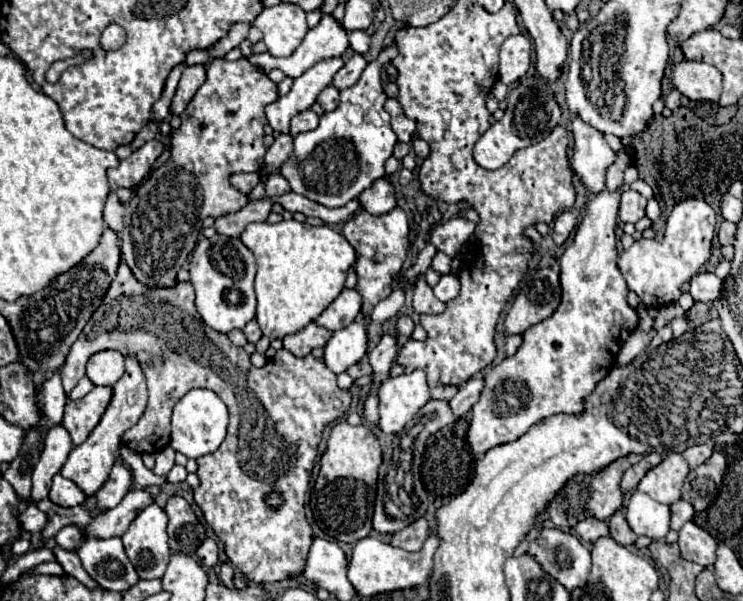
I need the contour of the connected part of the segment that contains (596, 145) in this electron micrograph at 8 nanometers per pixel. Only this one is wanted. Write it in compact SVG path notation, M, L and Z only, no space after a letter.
M580 117L572 119L574 133L574 155L572 167L578 173L584 187L592 193L604 191L606 169L616 161L616 151L606 143L604 133L584 123Z

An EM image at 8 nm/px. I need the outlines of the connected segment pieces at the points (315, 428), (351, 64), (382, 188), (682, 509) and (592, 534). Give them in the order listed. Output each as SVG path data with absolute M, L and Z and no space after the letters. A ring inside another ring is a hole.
M120 263L102 305L96 309L76 343L70 347L70 353L62 367L62 385L64 391L70 393L72 387L84 377L86 361L98 351L118 349L124 355L134 353L142 365L150 393L148 407L142 413L140 421L122 437L124 445L136 453L158 453L168 445L172 407L190 389L206 387L220 395L230 413L228 435L218 451L196 460L200 487L194 489L194 499L202 509L206 523L224 541L226 555L232 565L250 583L278 583L302 573L306 567L308 549L314 537L312 527L304 515L304 493L310 483L322 431L326 429L326 425L340 419L350 409L352 395L348 389L340 389L336 385L336 375L324 363L324 349L314 349L302 359L294 357L286 349L280 349L276 351L274 359L270 359L262 369L256 369L242 347L232 345L224 333L210 329L202 321L200 313L196 311L194 297L194 287L190 283L176 283L170 289L148 289L146 285L138 283L134 275L130 275L126 263ZM270 493L280 493L284 503L278 509L266 503L266 495Z
M356 53L356 55L354 55L352 59L348 59L348 61L344 63L344 67L336 73L336 77L332 79L332 85L334 85L336 89L340 89L340 91L352 87L352 85L360 79L364 67L366 67L366 59Z
M382 177L372 187L362 191L358 201L360 201L362 209L368 211L370 215L384 215L396 207L394 187L390 185L390 181L386 177Z
M680 499L680 501L676 501L672 507L672 529L674 531L678 531L678 529L682 529L682 525L686 523L686 521L690 521L692 517L694 517L694 507L688 503L688 501L684 501L684 499Z
M588 515L586 519L582 519L582 521L578 521L578 523L576 523L574 533L576 533L584 543L592 545L592 543L594 543L594 539L608 535L608 525L606 525L604 521L600 521L600 519L596 519L596 517Z

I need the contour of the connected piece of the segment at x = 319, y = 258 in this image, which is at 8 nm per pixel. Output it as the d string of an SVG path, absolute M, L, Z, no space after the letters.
M296 219L280 223L250 223L240 235L258 261L256 321L268 339L284 339L302 331L340 295L348 269L356 261L354 247L328 225L312 227Z

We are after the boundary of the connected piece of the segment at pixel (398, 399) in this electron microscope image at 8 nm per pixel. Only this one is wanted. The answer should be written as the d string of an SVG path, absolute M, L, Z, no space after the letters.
M416 369L400 377L388 377L378 389L380 429L384 433L398 433L404 425L430 401L426 373Z

